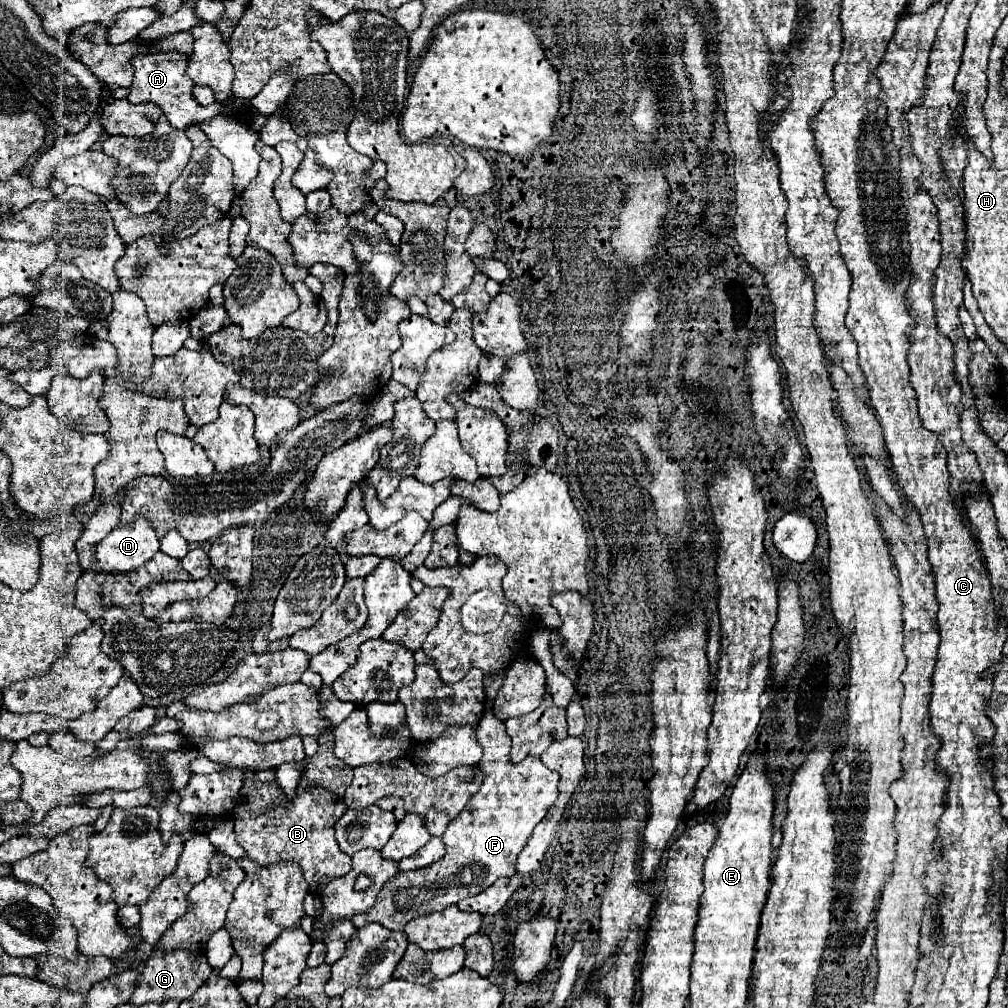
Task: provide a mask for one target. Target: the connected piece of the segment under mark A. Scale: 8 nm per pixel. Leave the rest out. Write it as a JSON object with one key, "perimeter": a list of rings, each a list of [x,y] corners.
{"perimeter":[[[176,51],[152,53],[152,55],[138,55],[130,63],[134,63],[136,73],[134,73],[134,81],[132,81],[132,87],[130,87],[128,101],[130,103],[144,103],[144,101],[156,103],[164,111],[164,115],[168,117],[172,127],[186,129],[186,127],[190,127],[194,123],[202,123],[202,121],[212,119],[212,117],[222,113],[222,105],[218,101],[208,105],[208,107],[202,107],[194,99],[194,95],[192,95],[194,83],[186,75],[186,67],[188,67],[186,55],[176,53]]]}

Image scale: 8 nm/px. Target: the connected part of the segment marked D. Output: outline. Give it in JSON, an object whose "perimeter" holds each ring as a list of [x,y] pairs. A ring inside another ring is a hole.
{"perimeter":[[[138,517],[134,523],[120,523],[102,543],[94,545],[94,571],[134,571],[150,561],[158,549],[160,539],[154,527],[150,527],[150,521]]]}

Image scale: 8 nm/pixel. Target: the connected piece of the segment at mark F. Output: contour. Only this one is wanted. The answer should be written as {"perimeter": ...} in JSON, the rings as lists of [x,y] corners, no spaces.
{"perimeter":[[[490,709],[482,715],[476,727],[476,737],[484,749],[480,761],[484,781],[478,793],[444,831],[444,859],[416,871],[396,873],[384,885],[382,893],[378,893],[374,907],[368,913],[352,917],[356,927],[376,921],[398,931],[404,929],[404,925],[416,915],[428,915],[448,905],[456,905],[460,899],[482,893],[496,879],[516,875],[514,863],[522,847],[558,797],[558,773],[550,771],[540,757],[526,757],[522,763],[514,765],[510,761],[510,737],[504,723],[490,715]]]}

